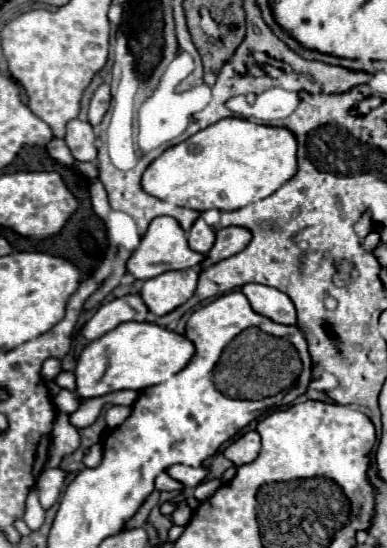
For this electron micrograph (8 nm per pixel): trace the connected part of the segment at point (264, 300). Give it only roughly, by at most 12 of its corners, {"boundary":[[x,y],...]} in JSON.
{"boundary":[[258,283],[242,293],[256,313],[274,323],[296,325],[286,293]]}

